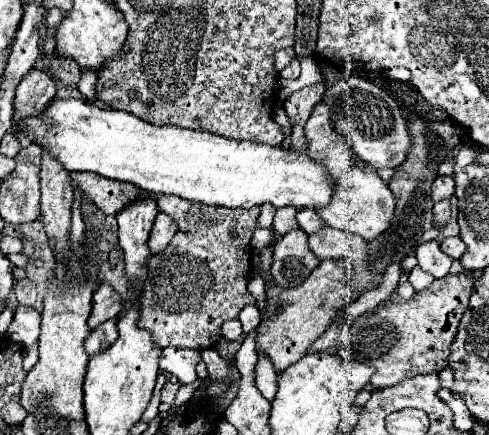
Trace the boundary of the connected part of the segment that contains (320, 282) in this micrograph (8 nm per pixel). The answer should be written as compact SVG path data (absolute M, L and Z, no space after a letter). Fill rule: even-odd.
M327 260L321 262L301 286L291 288L291 292L275 284L265 288L267 306L263 308L263 320L257 328L255 350L259 356L267 356L273 362L277 374L305 356L313 340L327 330L333 320L333 312L337 312L337 308L341 308L341 300L351 294L351 290L345 292L345 288L341 288L341 280L345 280L345 268L335 260Z

